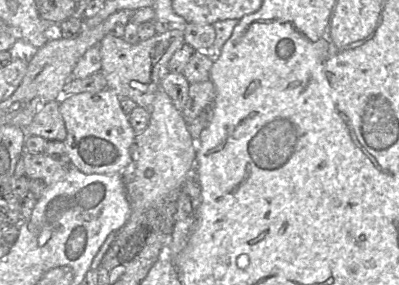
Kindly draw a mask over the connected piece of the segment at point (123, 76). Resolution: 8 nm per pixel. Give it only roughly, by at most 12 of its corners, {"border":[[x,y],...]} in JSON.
{"border":[[173,28],[130,44],[99,43],[107,89],[151,109],[168,62],[185,44]]}

